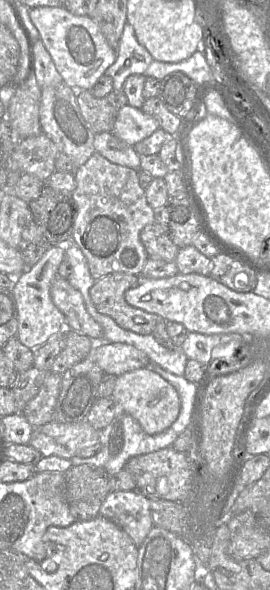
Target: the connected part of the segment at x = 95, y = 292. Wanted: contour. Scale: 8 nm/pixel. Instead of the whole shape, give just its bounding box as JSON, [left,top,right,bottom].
[89,273,163,335]

